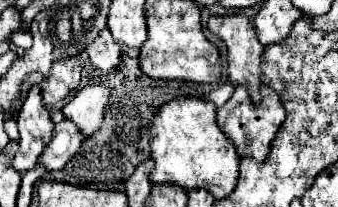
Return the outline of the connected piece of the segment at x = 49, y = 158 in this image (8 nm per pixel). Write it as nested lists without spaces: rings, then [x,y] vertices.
[[[64,119],[56,125],[52,141],[48,143],[44,153],[40,155],[40,163],[48,171],[62,169],[72,159],[72,155],[80,149],[82,143],[84,143],[82,131],[78,131],[78,127],[74,127],[68,119]]]

